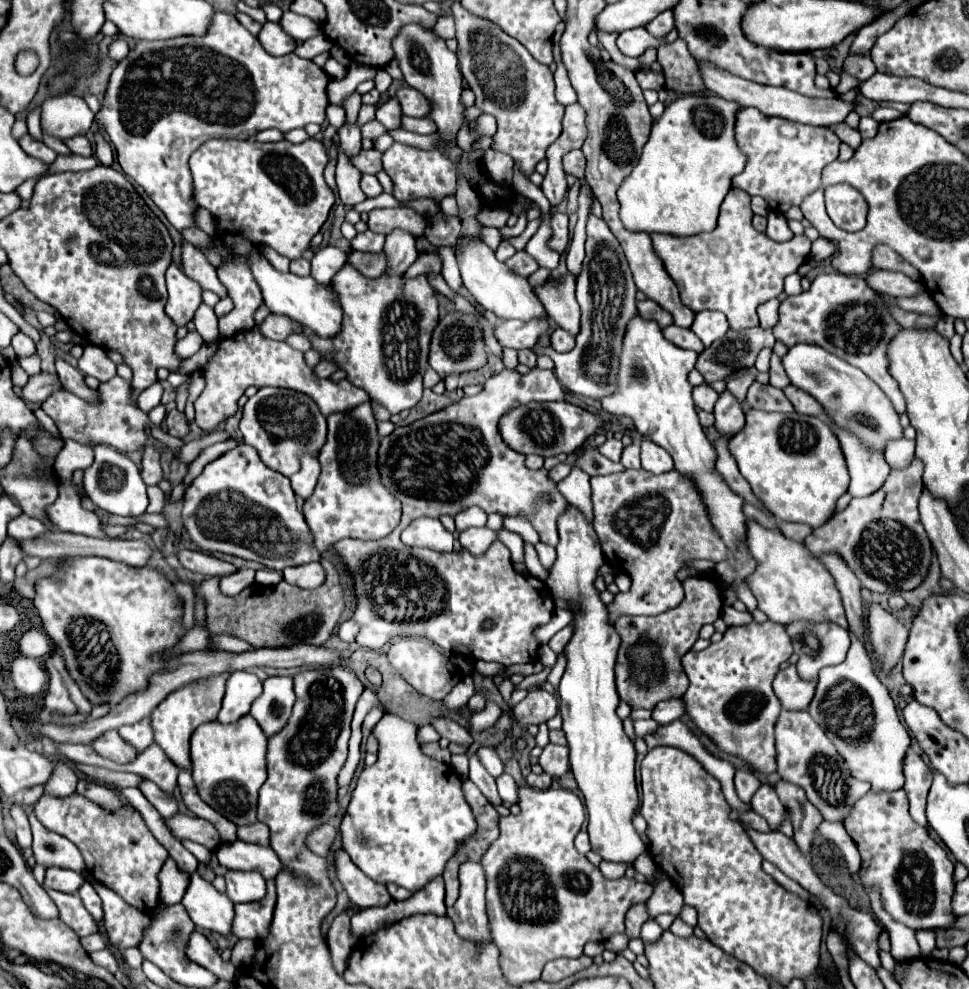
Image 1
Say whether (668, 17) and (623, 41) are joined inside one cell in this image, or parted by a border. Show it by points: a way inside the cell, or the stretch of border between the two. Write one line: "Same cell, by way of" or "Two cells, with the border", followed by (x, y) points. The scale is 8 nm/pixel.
Two cells, with the border (645, 27), (646, 30), (656, 38), (665, 37), (675, 27)

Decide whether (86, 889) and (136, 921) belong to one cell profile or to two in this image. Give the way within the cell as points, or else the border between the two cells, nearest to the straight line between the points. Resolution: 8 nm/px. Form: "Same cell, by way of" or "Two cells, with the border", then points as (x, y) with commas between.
Two cells, with the border (93, 885), (93, 887), (96, 889), (96, 892), (98, 893), (98, 896), (100, 896), (100, 898), (102, 899), (104, 919), (101, 924)

